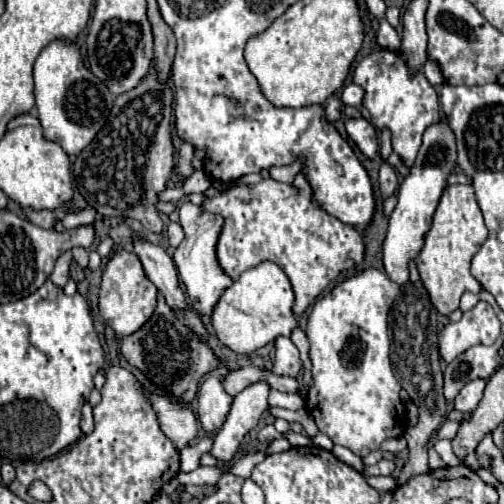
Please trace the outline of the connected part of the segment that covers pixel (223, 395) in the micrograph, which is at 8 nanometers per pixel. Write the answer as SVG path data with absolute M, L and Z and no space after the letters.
M220 367L216 371L212 371L200 391L198 391L198 419L204 431L216 431L222 427L224 419L228 417L230 405L232 405L232 397L224 391L220 377L226 375L228 369Z

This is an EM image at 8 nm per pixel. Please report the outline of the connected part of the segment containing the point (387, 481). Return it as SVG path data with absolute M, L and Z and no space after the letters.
M366 477L366 483L372 485L378 491L394 491L396 489L396 479L394 477Z

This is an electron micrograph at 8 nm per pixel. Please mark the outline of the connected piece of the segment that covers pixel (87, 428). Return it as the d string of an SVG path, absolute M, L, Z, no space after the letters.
M86 403L82 407L82 423L80 423L84 435L90 435L92 433L92 427L94 427L94 421L92 421L92 407Z

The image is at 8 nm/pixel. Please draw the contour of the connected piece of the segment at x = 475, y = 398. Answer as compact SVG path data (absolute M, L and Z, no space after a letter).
M474 379L474 381L470 381L470 383L458 393L458 397L456 397L456 401L454 401L454 409L462 411L462 413L474 411L476 405L478 405L478 401L482 399L484 385L486 385L484 379Z

